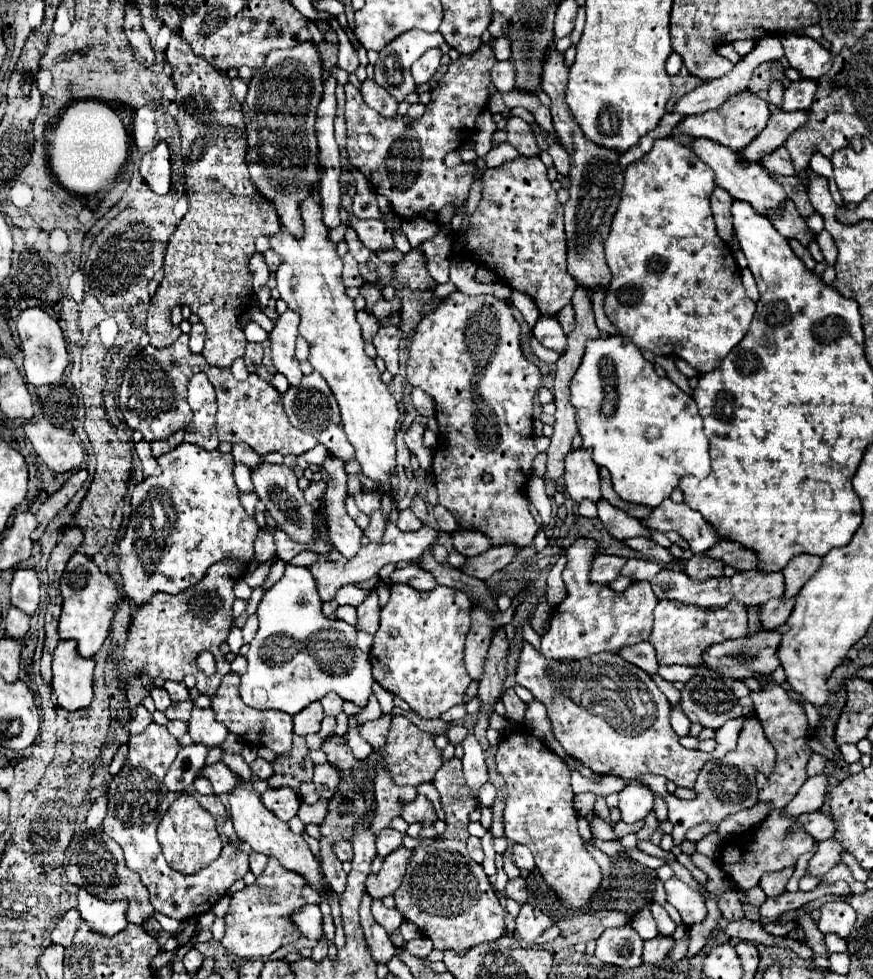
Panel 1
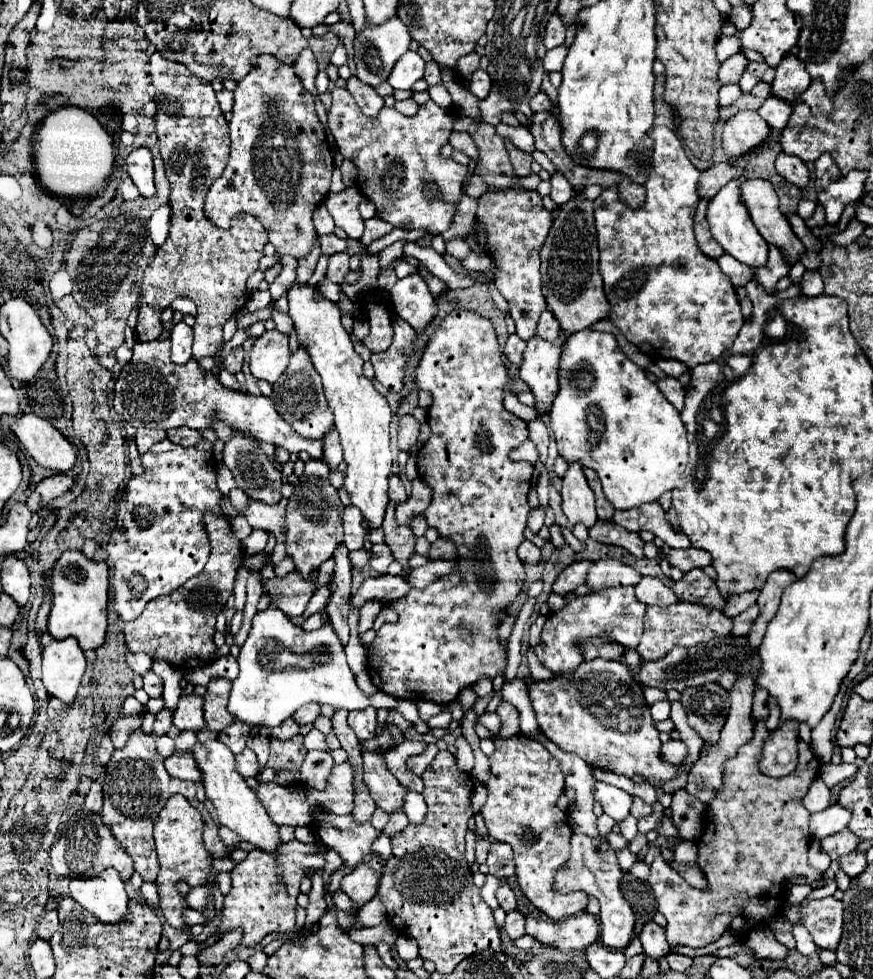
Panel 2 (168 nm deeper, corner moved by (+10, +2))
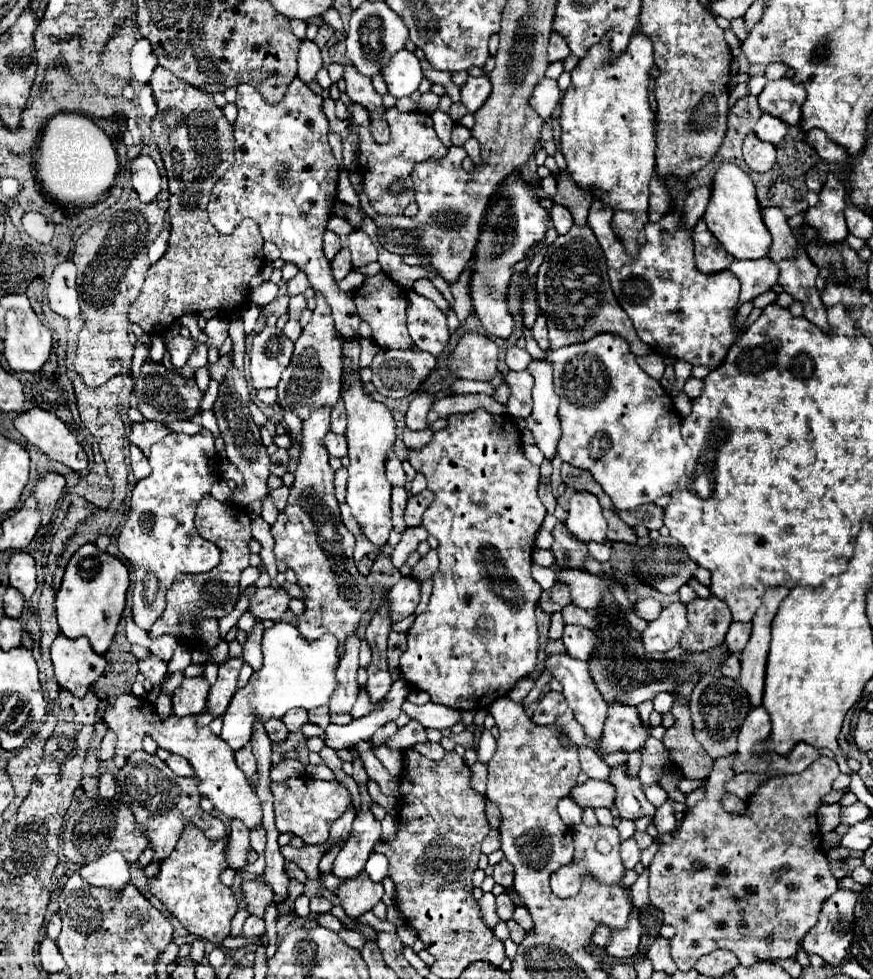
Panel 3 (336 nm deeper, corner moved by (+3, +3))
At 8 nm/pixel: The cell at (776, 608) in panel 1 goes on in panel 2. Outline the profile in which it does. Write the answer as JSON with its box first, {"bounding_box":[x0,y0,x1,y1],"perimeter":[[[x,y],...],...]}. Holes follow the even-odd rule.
{"bounding_box":[732,604,758,636],"perimeter":[[[752,604],[748,610],[744,610],[742,614],[738,614],[734,618],[734,628],[732,628],[732,634],[734,636],[746,636],[750,632],[750,626],[754,624],[758,616],[758,604]]]}

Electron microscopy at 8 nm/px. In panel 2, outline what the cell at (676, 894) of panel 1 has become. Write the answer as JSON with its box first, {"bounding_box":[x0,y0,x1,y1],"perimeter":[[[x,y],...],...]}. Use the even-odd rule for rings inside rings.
{"bounding_box":[648,720,825,948],"perimeter":[[[758,720],[754,740],[744,744],[738,750],[738,754],[726,762],[724,790],[718,792],[718,796],[708,804],[708,828],[698,842],[698,848],[700,848],[698,866],[706,874],[708,890],[706,892],[694,890],[668,862],[664,862],[662,856],[658,856],[650,866],[652,872],[650,872],[648,884],[652,886],[652,892],[656,896],[658,910],[668,920],[666,938],[670,946],[684,944],[684,946],[700,948],[718,940],[718,936],[722,936],[728,930],[736,934],[746,934],[750,928],[766,924],[772,916],[778,914],[778,906],[776,906],[778,900],[772,900],[772,898],[778,898],[784,894],[784,880],[792,876],[802,874],[808,878],[808,885],[811,888],[822,887],[820,880],[825,873],[810,868],[806,860],[808,842],[810,842],[810,832],[808,832],[810,812],[804,806],[800,806],[800,798],[806,794],[810,782],[818,776],[820,762],[812,754],[810,746],[798,738],[798,756],[800,756],[798,768],[784,778],[768,778],[766,774],[758,772],[758,752],[762,752],[762,744],[766,736],[770,736],[770,730],[766,728],[764,720]]]}

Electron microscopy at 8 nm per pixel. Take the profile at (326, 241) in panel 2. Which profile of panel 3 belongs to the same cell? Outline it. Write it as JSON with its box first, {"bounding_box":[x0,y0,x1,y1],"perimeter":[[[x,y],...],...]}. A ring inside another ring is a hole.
{"bounding_box":[323,231,341,261],"perimeter":[[[327,231],[325,237],[323,237],[323,253],[329,261],[333,261],[333,257],[339,253],[341,249],[341,241],[339,241],[339,235],[335,235],[333,231]]]}

